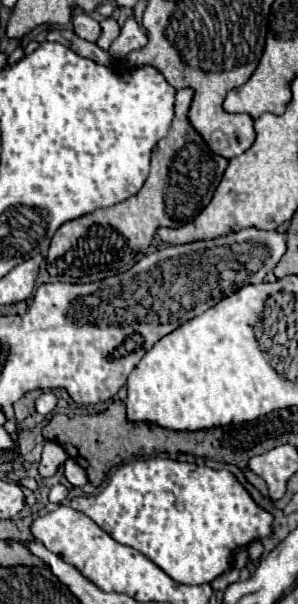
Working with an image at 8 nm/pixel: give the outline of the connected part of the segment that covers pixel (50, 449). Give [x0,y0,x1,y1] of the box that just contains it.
[37,441,67,477]

